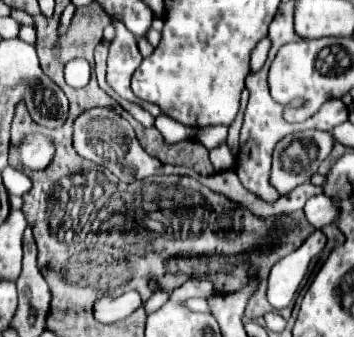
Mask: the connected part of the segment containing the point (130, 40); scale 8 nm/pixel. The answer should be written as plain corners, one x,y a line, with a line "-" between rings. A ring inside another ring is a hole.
113,19
112,24
116,29
116,36
110,43
106,81
116,94
120,94
122,98
126,98
130,102
140,104
152,116
158,116
162,112
158,106
154,106
150,102
142,102
130,90
130,78
143,60
143,56
138,49
137,39
122,22

